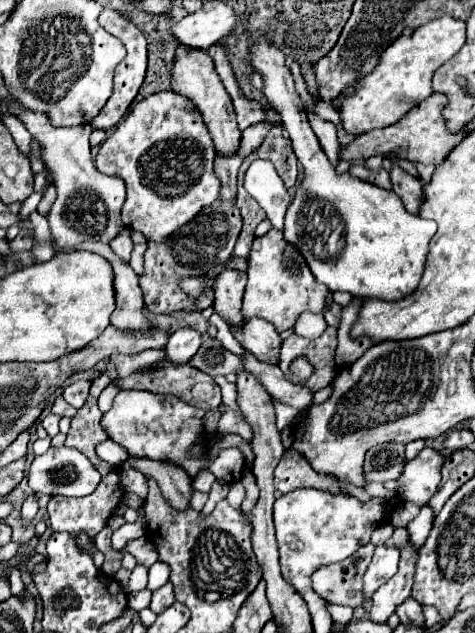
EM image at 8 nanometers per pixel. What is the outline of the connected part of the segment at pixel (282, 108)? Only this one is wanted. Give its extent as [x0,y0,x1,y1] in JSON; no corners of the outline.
[248,36,436,300]

